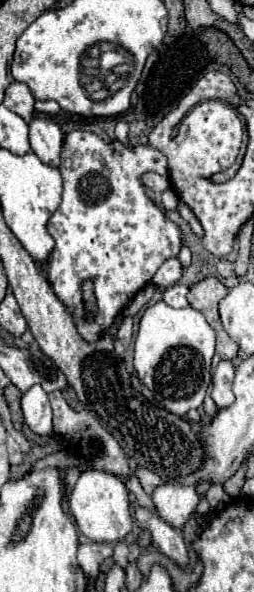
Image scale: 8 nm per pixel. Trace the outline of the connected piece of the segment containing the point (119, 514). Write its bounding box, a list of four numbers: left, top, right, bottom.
[69,470,133,544]

